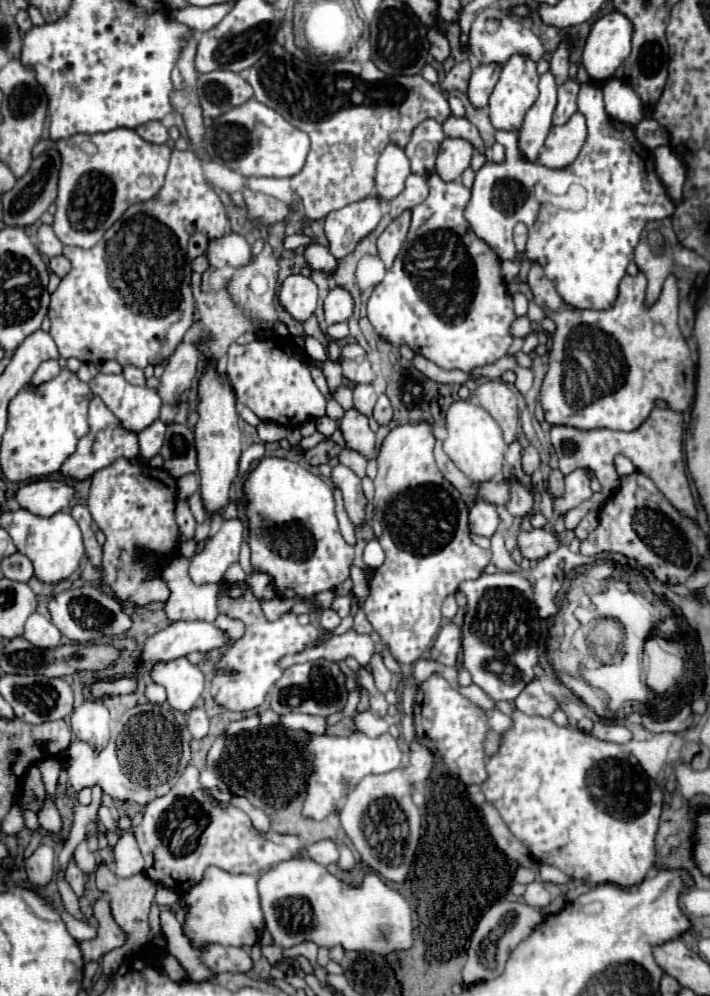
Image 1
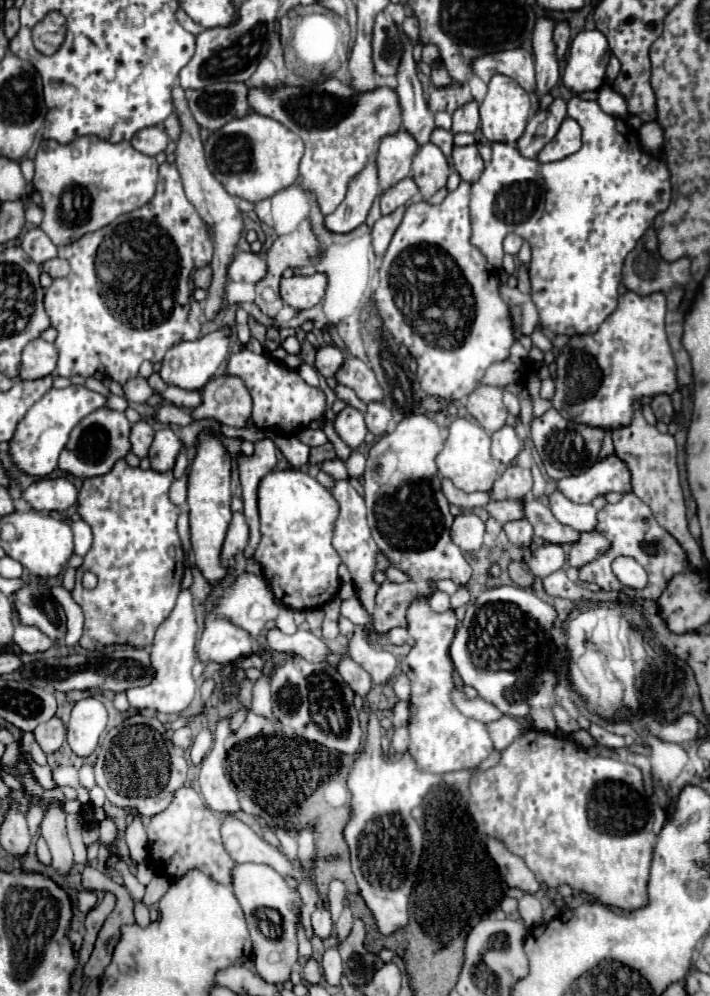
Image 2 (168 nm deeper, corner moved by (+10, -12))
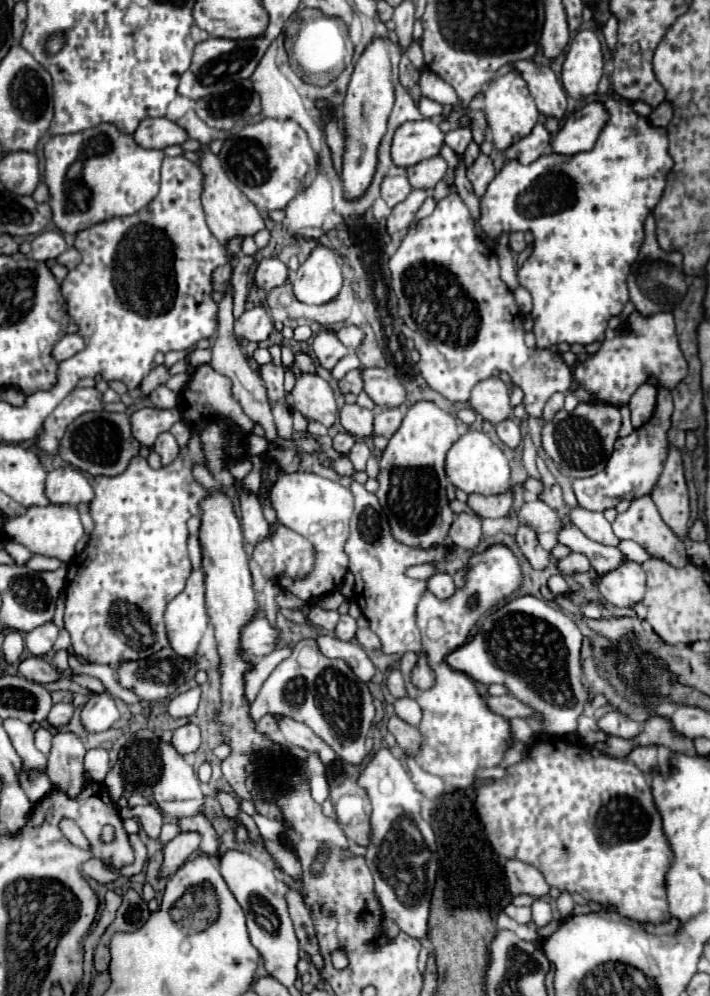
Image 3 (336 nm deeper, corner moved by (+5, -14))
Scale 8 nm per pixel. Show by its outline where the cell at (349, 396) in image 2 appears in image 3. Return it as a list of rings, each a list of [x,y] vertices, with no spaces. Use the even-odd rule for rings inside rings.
[[[363,366],[347,372],[347,376],[339,382],[339,386],[341,386],[343,394],[347,394],[347,392],[359,394],[363,390]]]

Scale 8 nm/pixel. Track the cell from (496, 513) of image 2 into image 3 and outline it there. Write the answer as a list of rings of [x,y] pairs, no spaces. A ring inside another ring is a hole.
[[[541,500],[525,502],[521,506],[517,518],[521,524],[527,524],[537,532],[539,544],[545,550],[551,552],[559,544],[557,534],[559,534],[559,524],[563,524],[563,522],[561,522],[559,514],[553,508],[549,508],[545,502],[541,502]]]

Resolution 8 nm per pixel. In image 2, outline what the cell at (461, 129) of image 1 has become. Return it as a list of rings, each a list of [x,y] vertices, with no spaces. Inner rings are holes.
[[[476,144],[470,146],[454,146],[452,148],[452,164],[456,172],[466,182],[476,182],[482,174],[482,158],[478,154]]]

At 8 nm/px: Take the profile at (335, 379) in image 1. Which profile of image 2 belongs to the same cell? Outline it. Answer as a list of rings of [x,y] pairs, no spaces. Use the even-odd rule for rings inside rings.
[[[332,344],[322,346],[316,352],[316,370],[324,378],[332,378],[336,374],[336,370],[342,366],[342,362],[344,362],[344,354]]]

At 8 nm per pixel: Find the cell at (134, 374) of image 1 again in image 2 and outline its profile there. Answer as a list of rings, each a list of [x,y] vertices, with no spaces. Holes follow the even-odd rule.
[[[136,376],[136,378],[132,378],[132,380],[128,380],[128,382],[124,384],[124,396],[126,396],[130,402],[142,404],[142,402],[146,402],[152,394],[154,394],[154,390],[152,390],[152,388],[148,386],[148,382],[146,382],[144,378],[140,378],[140,376]]]

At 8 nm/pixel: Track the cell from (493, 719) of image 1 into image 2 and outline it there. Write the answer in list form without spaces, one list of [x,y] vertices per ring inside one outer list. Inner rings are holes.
[[[502,716],[500,720],[488,724],[488,734],[494,742],[494,748],[502,752],[504,748],[508,748],[514,742],[516,736],[522,734],[522,724],[520,724],[520,720],[512,718],[512,716]]]

